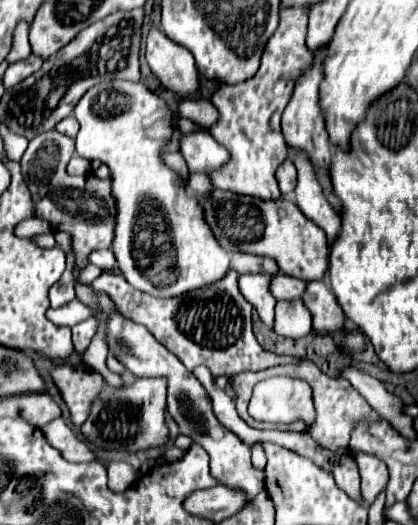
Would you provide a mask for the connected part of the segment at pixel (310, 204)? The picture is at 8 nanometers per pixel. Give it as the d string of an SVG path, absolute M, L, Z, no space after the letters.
M289 148L289 158L293 160L299 172L299 184L295 188L297 204L301 212L327 234L327 244L329 248L333 248L341 232L341 218L335 216L327 200L323 200L323 192L319 192L319 184L315 184L315 174L311 172L311 164L307 164L307 156L303 156L303 152Z

